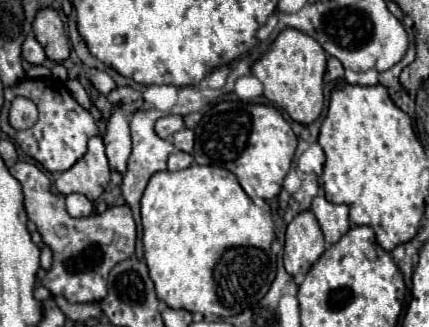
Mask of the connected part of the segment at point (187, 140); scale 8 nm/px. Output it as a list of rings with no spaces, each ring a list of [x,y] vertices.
[[[183,128],[183,130],[179,130],[177,134],[173,134],[173,144],[175,144],[177,150],[193,152],[193,130]]]

